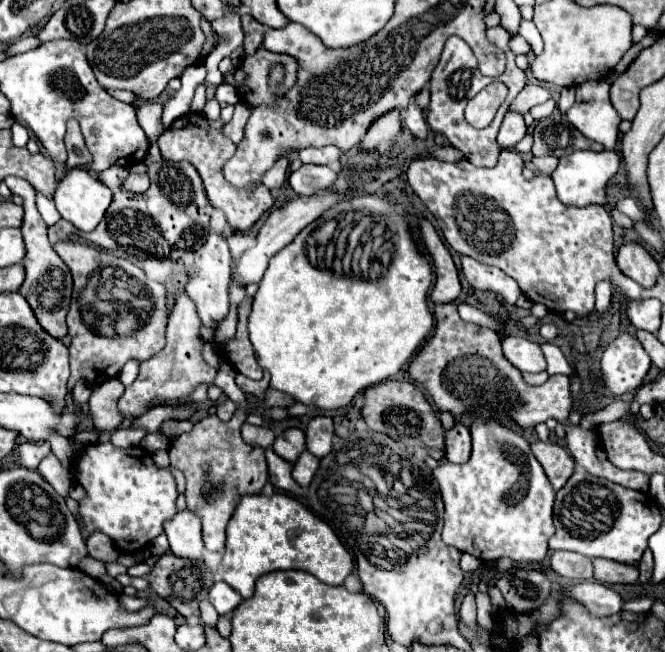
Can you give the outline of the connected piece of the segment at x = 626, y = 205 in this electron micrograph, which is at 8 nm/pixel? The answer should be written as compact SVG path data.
M624 198L624 200L620 200L616 208L618 208L620 212L624 212L624 214L626 214L630 220L634 220L634 222L646 222L646 220L648 220L646 212L640 210L632 198Z

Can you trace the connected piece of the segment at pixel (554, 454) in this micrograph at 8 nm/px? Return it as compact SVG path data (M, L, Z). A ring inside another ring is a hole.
M534 442L532 452L536 460L542 464L552 488L560 490L574 472L572 456L554 442Z

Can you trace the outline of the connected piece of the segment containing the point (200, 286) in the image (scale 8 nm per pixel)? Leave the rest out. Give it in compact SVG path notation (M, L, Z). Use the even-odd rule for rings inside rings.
M212 232L206 240L206 244L194 252L194 264L188 268L188 296L196 302L198 316L202 324L214 328L216 322L220 322L228 314L228 284L232 278L232 256L228 242L222 234Z

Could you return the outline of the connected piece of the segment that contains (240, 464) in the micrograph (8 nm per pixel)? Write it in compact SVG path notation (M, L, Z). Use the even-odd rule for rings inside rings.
M222 360L222 368L218 370L216 380L212 382L218 386L228 400L236 404L236 412L228 422L222 422L218 416L206 416L186 434L180 434L170 444L170 464L180 468L186 476L186 502L188 508L200 516L202 532L204 532L204 546L206 550L224 552L226 544L226 526L228 520L244 494L258 494L262 486L268 482L268 466L264 460L264 448L248 446L240 436L240 426L244 424L246 416L250 414L246 404L246 394L234 382L236 370ZM202 464L210 464L210 474L202 472Z

